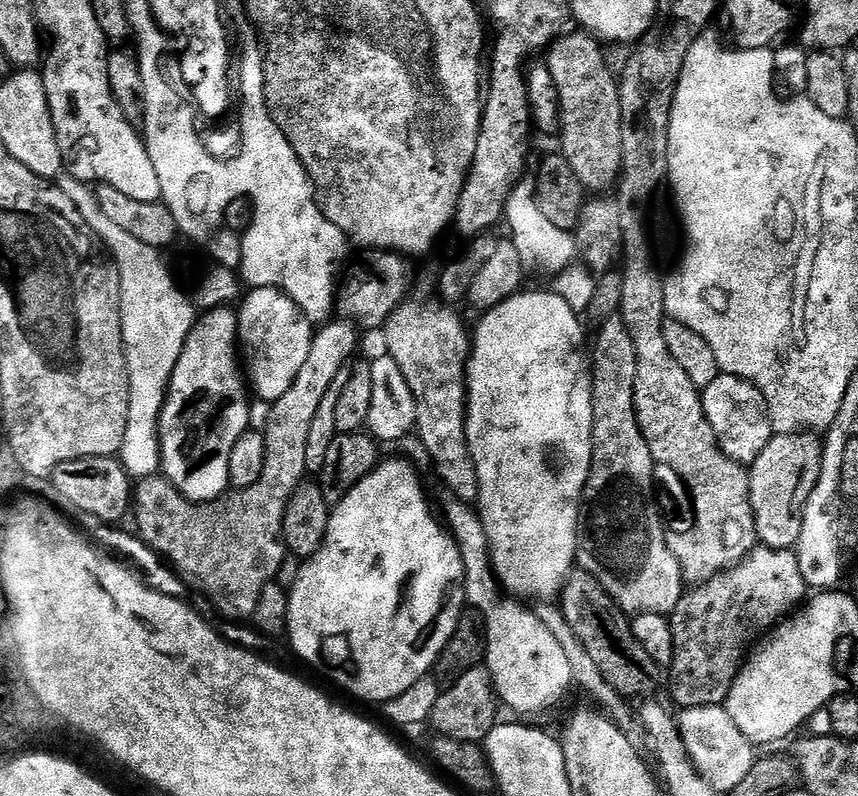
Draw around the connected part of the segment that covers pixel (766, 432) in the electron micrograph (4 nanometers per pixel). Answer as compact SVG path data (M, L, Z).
M721 374L702 389L702 399L706 418L718 438L720 449L740 464L750 466L754 463L774 435L768 407L758 389L742 378Z

